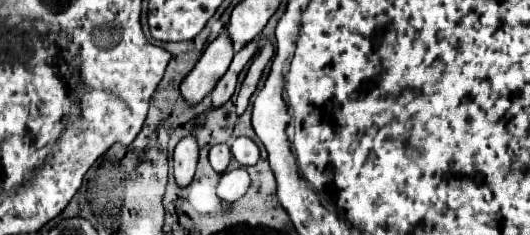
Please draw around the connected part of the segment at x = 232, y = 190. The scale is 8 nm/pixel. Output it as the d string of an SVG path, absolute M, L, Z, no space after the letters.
M239 167L239 169L233 169L233 171L225 171L221 181L219 181L219 187L217 187L217 195L227 201L227 203L233 203L237 201L239 197L245 195L245 191L249 189L249 175L245 171L245 167Z

